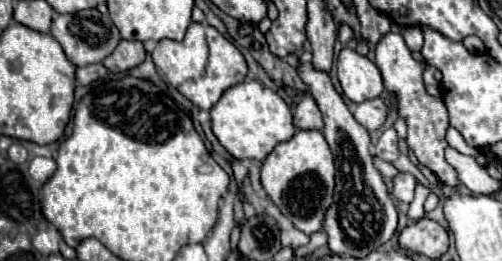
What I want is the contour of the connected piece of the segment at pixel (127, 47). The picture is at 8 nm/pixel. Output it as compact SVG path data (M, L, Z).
M122 40L116 50L104 60L104 66L112 72L128 72L134 66L138 66L144 60L146 52L142 42L130 42L130 40Z

